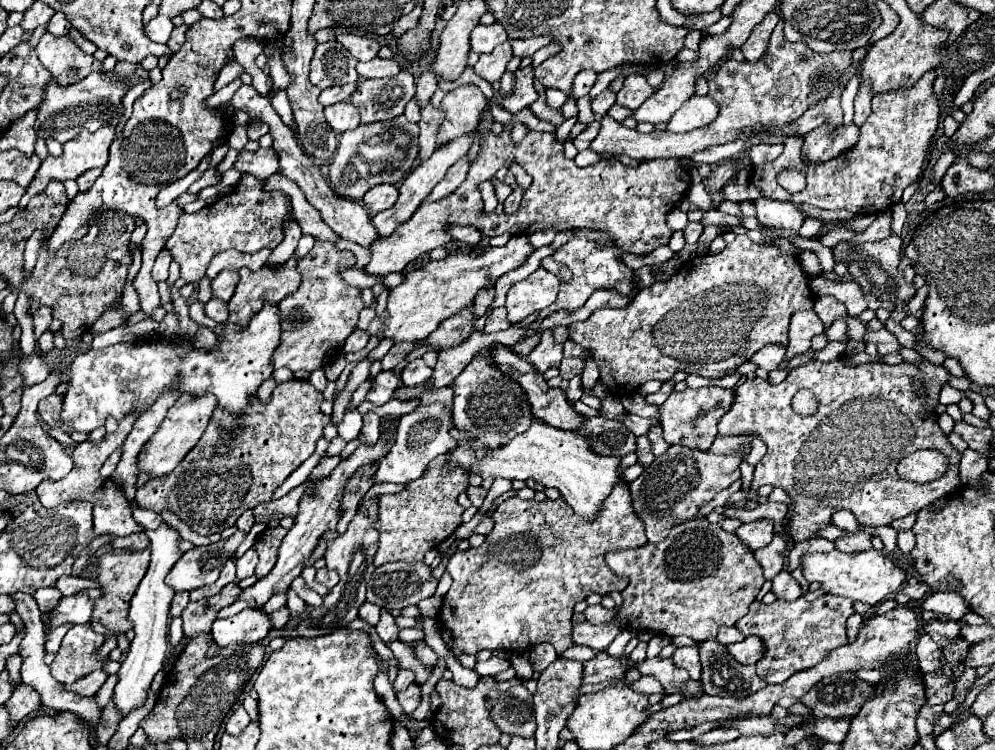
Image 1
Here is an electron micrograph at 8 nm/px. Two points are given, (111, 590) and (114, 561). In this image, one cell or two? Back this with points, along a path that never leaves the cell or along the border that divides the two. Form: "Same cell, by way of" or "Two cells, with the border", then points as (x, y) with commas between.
Same cell, by way of (103, 569)

